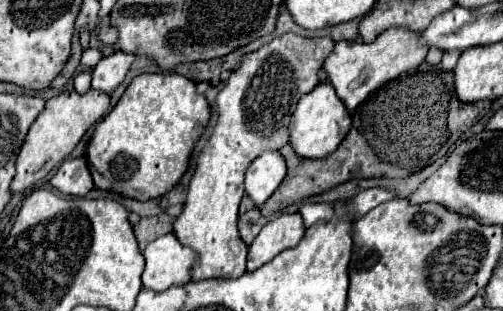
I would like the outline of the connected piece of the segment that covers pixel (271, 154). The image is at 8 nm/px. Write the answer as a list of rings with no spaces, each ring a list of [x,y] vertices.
[[[264,151],[246,171],[246,195],[254,205],[264,205],[286,177],[286,161],[280,151]]]

